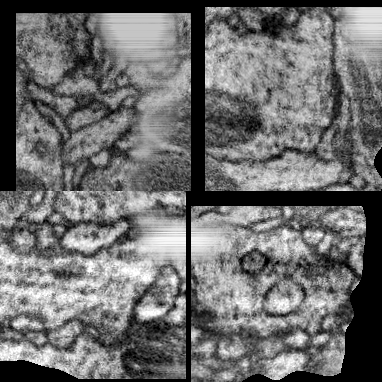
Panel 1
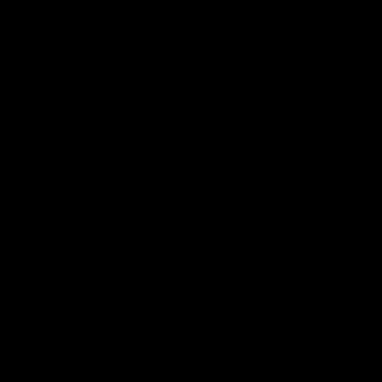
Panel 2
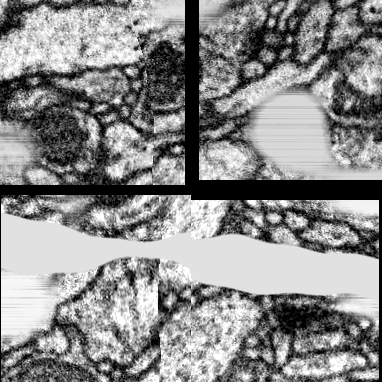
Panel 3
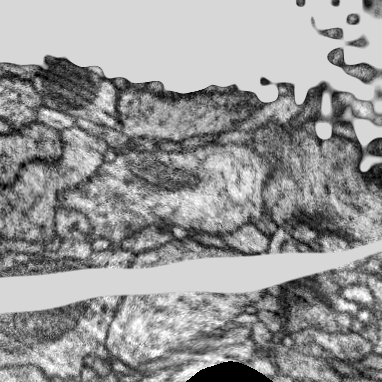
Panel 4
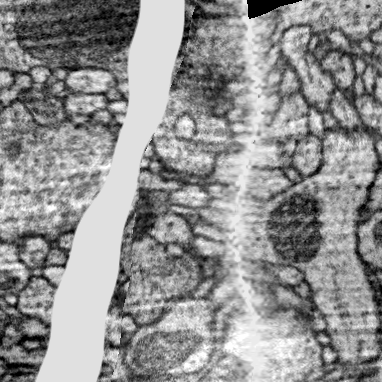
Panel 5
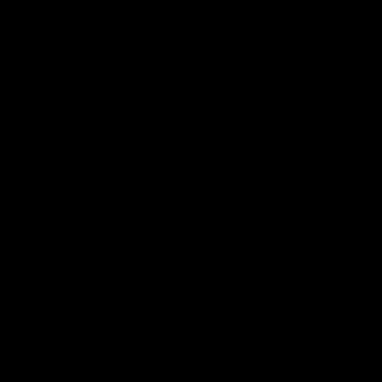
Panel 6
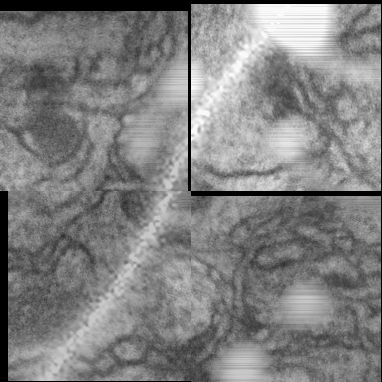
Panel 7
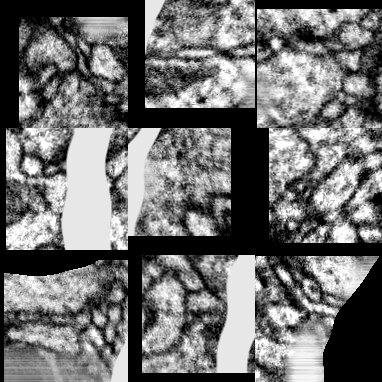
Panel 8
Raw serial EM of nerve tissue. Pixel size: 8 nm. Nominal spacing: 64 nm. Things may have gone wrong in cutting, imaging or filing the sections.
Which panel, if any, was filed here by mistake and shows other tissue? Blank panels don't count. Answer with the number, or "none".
5

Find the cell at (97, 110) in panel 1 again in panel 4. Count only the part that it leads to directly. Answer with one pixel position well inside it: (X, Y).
(57, 119)

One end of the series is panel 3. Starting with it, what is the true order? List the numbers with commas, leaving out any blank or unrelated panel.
3, 4, 8, 7, 1

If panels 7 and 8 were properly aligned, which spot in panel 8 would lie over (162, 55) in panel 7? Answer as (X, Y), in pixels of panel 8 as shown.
(114, 315)

